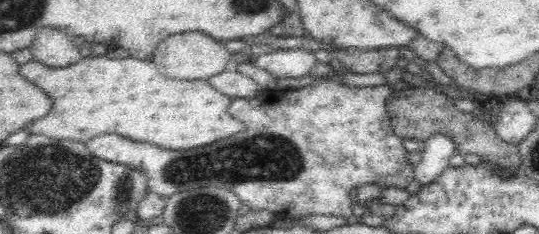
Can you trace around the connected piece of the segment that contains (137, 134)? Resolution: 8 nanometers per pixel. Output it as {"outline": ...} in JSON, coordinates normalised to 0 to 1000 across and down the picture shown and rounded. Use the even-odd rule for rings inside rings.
{"outline":[[[169,235],[152,244],[148,265],[126,291],[100,291],[59,248],[33,282],[33,299],[41,333],[76,376],[100,427],[96,470],[78,513],[48,530],[48,556],[56,573],[82,573],[89,590],[137,607],[160,607],[182,573],[223,573],[249,607],[278,607],[304,641],[332,645],[393,615],[397,598],[434,581],[453,551],[453,534],[421,474],[430,419],[401,389],[380,342],[312,342],[293,308],[289,274],[273,252],[237,244],[204,256],[197,239]]]}

